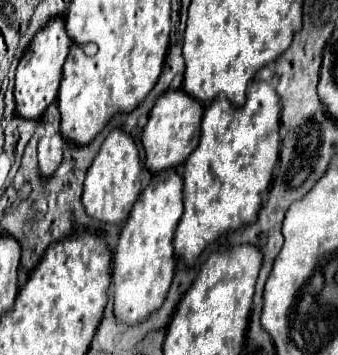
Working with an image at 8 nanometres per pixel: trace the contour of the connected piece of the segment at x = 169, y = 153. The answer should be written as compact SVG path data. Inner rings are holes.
M167 90L153 106L149 114L149 122L143 128L143 148L145 148L145 164L151 172L161 172L165 168L175 168L187 160L187 156L197 148L199 128L203 120L203 104L189 96L185 90Z

